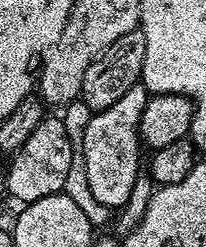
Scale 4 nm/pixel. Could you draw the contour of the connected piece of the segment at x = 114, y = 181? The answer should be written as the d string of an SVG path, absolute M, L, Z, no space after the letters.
M144 85L129 87L117 103L104 109L96 109L91 114L89 125L85 128L83 153L85 159L85 174L89 188L98 202L103 203L112 211L122 209L129 195L139 184L139 124L141 111L145 111L148 91Z

